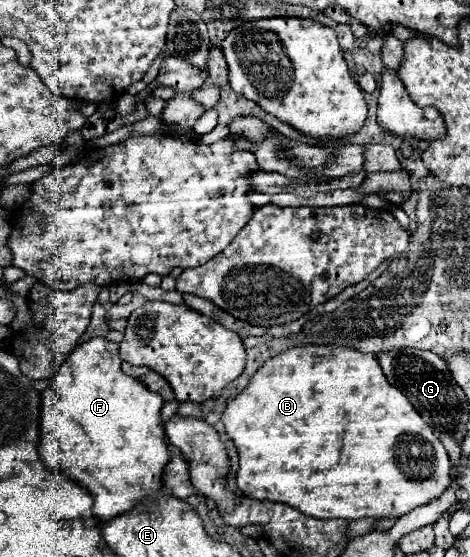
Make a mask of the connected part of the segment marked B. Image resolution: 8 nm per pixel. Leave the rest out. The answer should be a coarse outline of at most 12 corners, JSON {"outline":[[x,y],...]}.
{"outline":[[292,347],[222,411],[236,485],[400,517],[450,459],[376,355]]}

